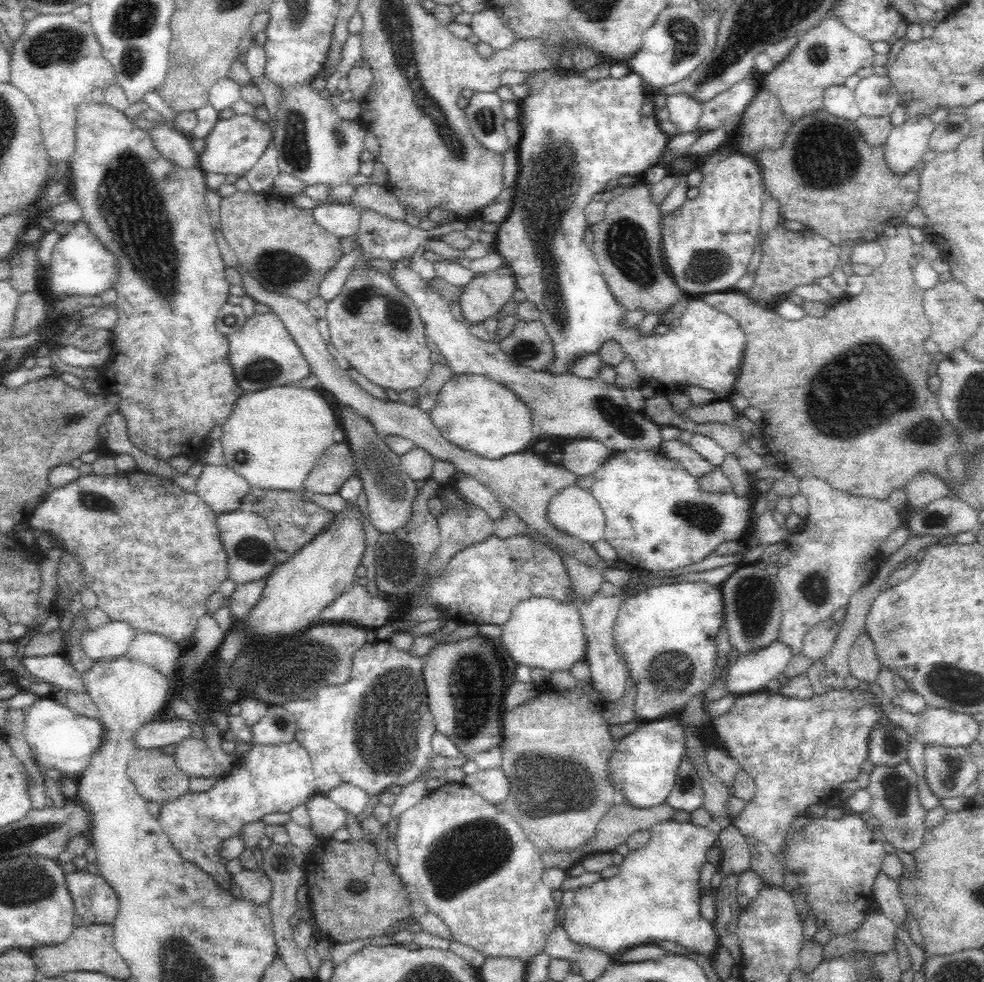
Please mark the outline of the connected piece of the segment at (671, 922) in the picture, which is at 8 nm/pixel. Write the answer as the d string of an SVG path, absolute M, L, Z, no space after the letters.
M718 815L707 825L697 825L688 822L672 820L656 823L650 828L648 844L635 851L630 851L618 866L618 872L608 878L600 879L590 886L582 886L575 890L573 904L565 910L561 926L568 933L568 939L577 944L588 945L600 949L612 958L617 952L624 949L670 940L686 948L688 952L706 956L710 960L716 954L719 938L715 926L702 917L700 913L701 888L700 875L706 853L716 846L718 834L728 827L728 817Z

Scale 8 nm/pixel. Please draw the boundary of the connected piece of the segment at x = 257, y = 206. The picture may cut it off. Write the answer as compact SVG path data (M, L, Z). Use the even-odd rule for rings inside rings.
M236 191L220 201L221 232L235 252L239 264L252 272L252 277L260 281L269 292L281 296L292 296L307 303L319 296L319 284L323 276L340 260L344 253L340 239L331 232L324 230L312 217L310 209L298 208L294 205L291 195L271 192L253 193L252 191Z

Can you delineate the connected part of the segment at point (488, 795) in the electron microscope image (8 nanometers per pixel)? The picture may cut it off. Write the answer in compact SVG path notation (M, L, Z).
M500 767L465 776L463 784L468 785L474 792L480 793L493 805L504 802L510 790L510 781Z

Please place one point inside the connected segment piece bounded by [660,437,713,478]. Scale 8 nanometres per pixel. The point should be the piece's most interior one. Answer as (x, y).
(679, 449)

